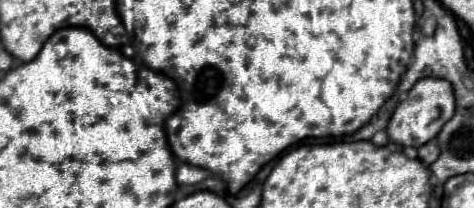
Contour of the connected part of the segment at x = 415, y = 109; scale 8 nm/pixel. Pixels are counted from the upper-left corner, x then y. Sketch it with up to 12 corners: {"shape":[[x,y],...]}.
{"shape":[[421,78],[387,136],[403,148],[433,140],[455,112],[453,86]]}

